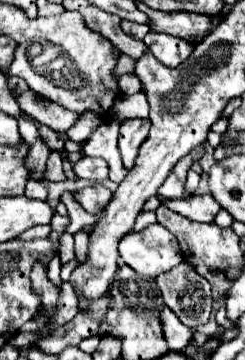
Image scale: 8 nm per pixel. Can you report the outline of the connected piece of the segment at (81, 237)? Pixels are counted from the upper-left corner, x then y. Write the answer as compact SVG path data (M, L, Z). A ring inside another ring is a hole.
M84 229L74 233L74 241L76 241L76 257L78 263L82 263L82 259L86 259L86 247L88 247L88 235Z

